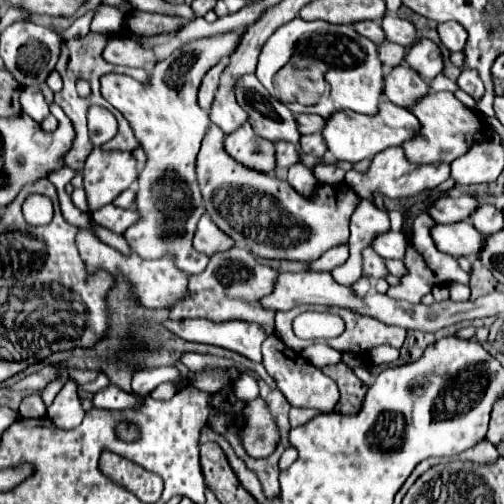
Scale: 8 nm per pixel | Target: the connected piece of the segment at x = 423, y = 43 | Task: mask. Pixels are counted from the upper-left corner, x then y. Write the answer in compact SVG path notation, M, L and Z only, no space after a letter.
M417 39L411 47L407 47L407 55L403 61L415 71L419 71L419 75L423 75L423 79L427 81L431 81L443 69L441 51L429 39Z

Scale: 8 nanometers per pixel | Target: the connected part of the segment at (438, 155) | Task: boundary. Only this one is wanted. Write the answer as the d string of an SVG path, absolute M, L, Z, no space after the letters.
M453 93L425 95L423 99L419 99L419 103L415 103L415 107L409 107L409 111L421 123L419 135L403 143L405 155L411 163L435 163L435 161L451 163L455 157L463 155L473 143L485 141L485 123L473 109L461 105L453 97Z

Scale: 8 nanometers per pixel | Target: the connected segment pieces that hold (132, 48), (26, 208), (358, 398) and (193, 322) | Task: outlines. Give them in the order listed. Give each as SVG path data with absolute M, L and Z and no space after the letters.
M111 37L107 41L107 47L103 49L103 59L113 65L129 67L143 67L147 63L155 63L155 55L151 49L143 49L127 37Z
M29 195L23 203L23 215L25 221L31 226L47 225L53 217L53 205L51 199L39 197L39 195Z
M335 363L335 365L325 365L321 367L321 371L331 377L341 393L339 403L335 405L335 411L339 413L357 413L361 411L363 399L367 395L369 385L365 385L361 379L355 377L355 373L351 371L351 367L347 367L345 363Z
M167 319L163 327L171 333L179 333L179 337L185 341L223 347L241 353L251 361L261 361L261 345L267 339L267 331L259 323L247 321L211 323L207 319Z

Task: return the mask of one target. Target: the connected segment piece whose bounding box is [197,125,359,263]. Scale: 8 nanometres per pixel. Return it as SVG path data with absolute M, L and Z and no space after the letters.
M209 127L197 157L197 179L207 213L221 231L227 231L227 235L235 239L235 243L243 237L249 251L261 259L305 263L319 259L325 251L337 247L337 243L347 243L347 227L359 205L359 195L347 183L319 185L311 197L305 197L285 179L263 175L261 171L251 171L235 163L235 159L223 151L223 137L219 127Z

